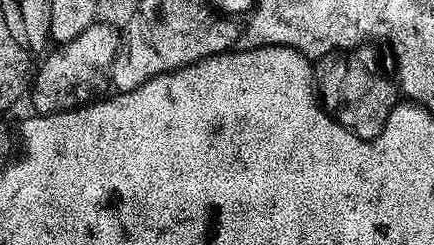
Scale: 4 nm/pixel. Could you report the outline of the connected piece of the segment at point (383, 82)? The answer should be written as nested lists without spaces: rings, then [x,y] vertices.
[[[367,44],[349,51],[342,104],[336,111],[336,117],[342,123],[342,127],[365,142],[370,142],[376,136],[380,136],[380,132],[384,132],[388,116],[400,102],[393,57],[385,49],[377,50],[376,47],[377,45]]]

